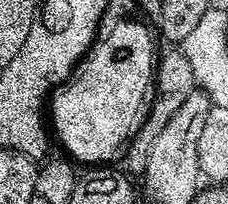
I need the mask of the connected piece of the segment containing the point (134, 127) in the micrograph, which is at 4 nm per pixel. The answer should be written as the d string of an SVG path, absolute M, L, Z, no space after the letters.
M116 20L107 26L99 25L94 43L72 77L53 91L48 118L67 150L63 151L75 163L109 163L106 161L129 143L146 119L156 69L155 35L152 30L150 35L149 28L142 20Z

